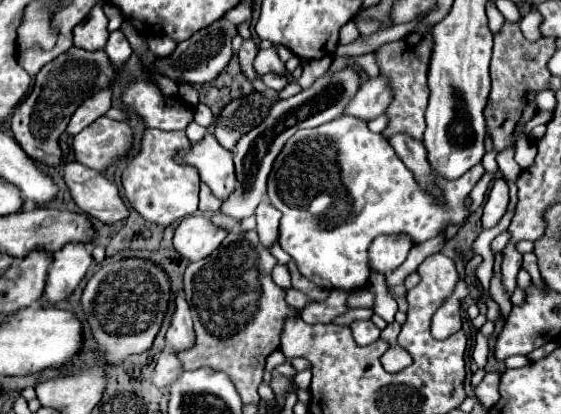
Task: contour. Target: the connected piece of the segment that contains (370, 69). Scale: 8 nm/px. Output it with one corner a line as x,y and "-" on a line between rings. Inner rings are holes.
368,53
354,58
354,63
363,69
368,78
374,78
380,74
379,66
375,59
375,53

